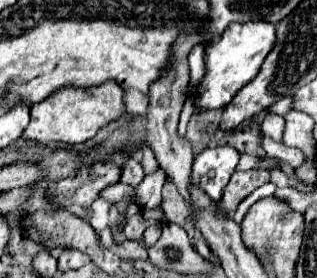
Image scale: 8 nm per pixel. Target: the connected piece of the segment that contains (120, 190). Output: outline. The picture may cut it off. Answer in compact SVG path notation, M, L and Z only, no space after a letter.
M117 182L116 184L110 185L105 188L101 193L100 197L108 200L111 203L115 203L121 201L126 197L135 197L136 190L134 187L123 184L122 182Z

